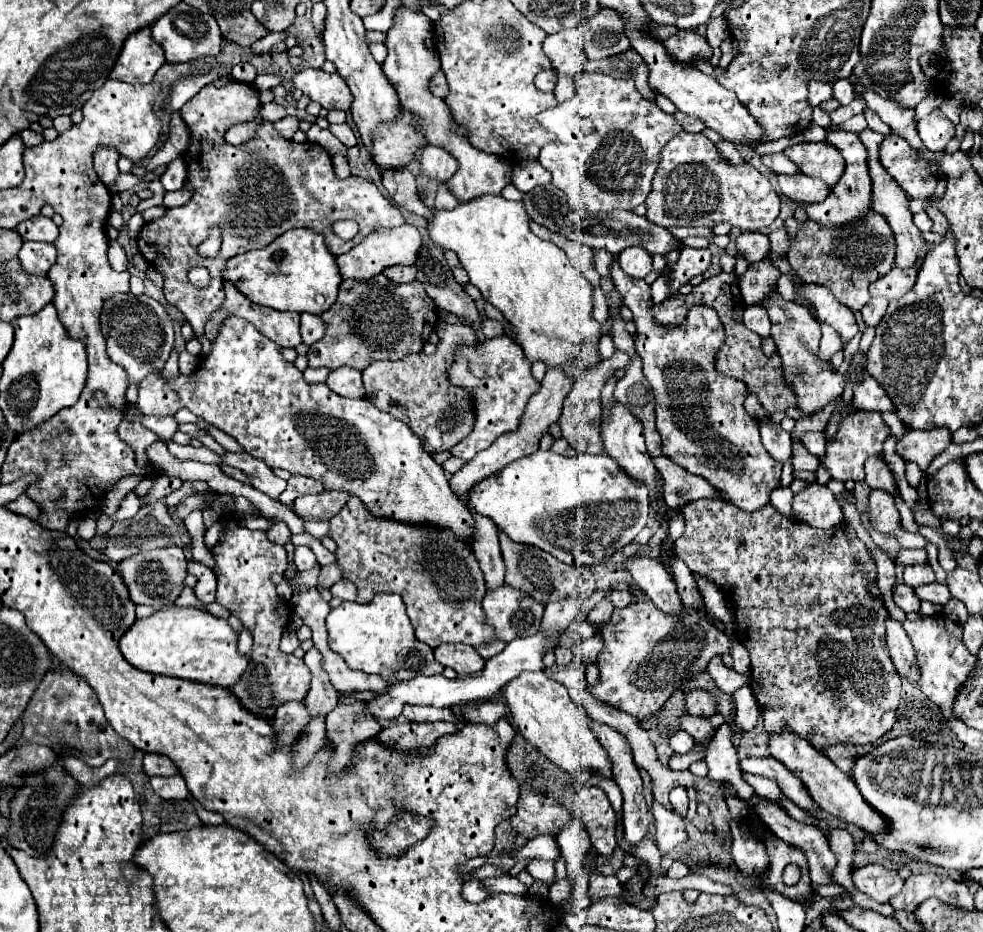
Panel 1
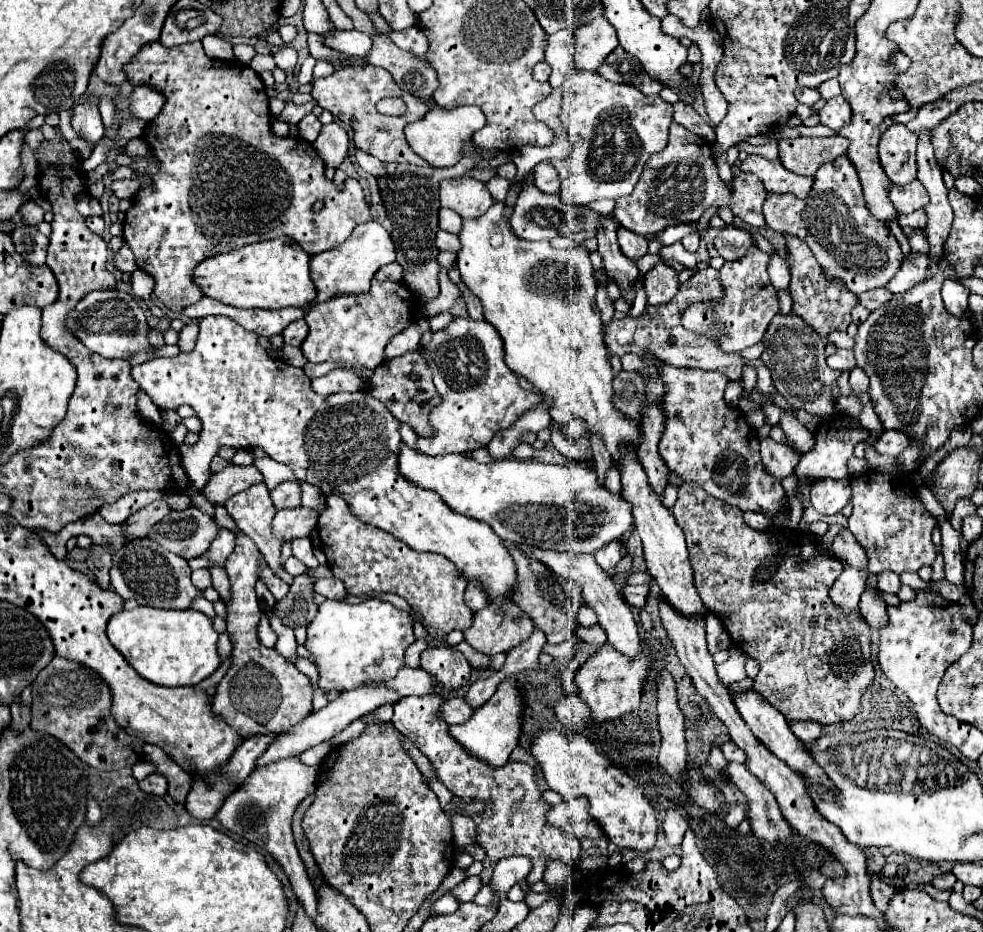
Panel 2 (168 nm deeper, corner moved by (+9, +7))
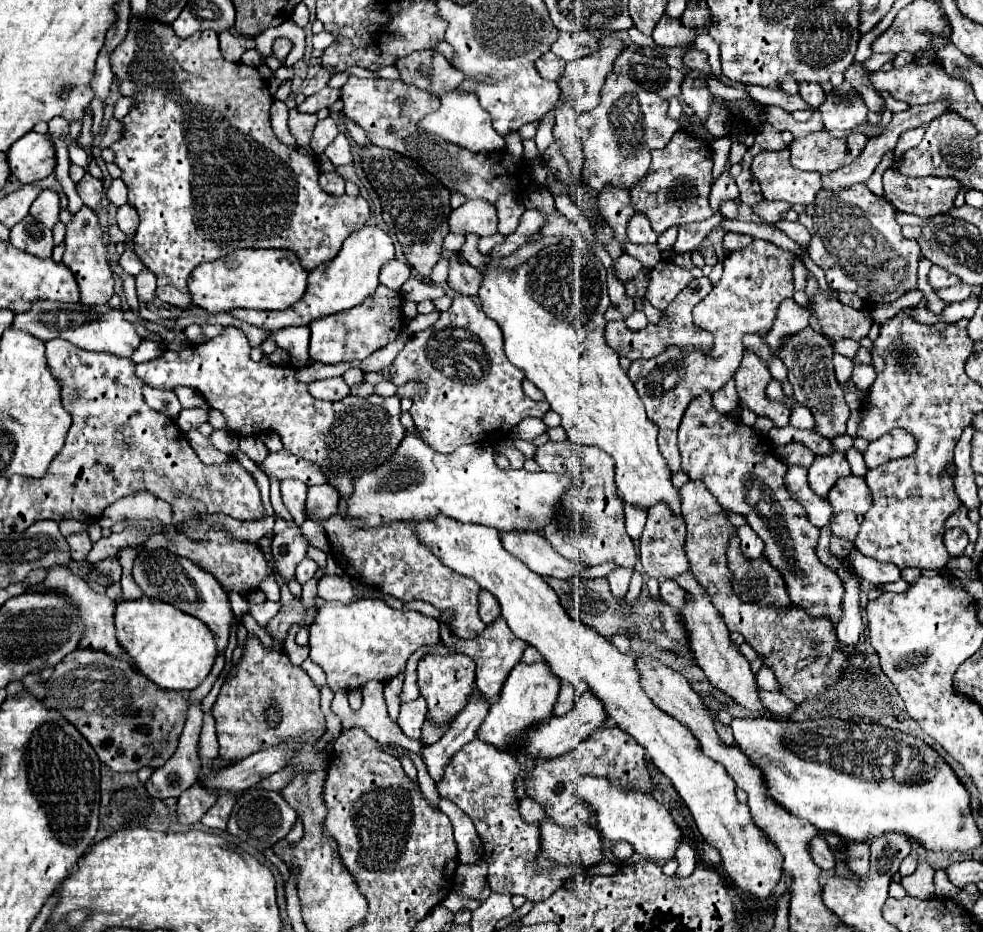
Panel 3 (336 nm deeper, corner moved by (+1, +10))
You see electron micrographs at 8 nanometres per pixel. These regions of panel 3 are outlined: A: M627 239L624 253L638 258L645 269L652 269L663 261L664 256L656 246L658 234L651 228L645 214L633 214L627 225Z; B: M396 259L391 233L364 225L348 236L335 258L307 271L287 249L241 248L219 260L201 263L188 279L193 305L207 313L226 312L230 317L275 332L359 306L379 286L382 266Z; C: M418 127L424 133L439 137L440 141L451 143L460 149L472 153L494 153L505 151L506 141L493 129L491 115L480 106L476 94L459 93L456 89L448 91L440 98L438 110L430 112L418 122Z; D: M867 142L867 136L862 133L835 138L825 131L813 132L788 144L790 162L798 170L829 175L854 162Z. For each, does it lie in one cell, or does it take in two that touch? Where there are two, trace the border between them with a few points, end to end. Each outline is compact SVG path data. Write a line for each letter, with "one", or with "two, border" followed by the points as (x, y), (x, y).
A: two, border (628, 241), (636, 244), (655, 244)
B: two, border (309, 271), (306, 289), (303, 297), (298, 302), (279, 310), (235, 307), (227, 312)
C: one
D: one

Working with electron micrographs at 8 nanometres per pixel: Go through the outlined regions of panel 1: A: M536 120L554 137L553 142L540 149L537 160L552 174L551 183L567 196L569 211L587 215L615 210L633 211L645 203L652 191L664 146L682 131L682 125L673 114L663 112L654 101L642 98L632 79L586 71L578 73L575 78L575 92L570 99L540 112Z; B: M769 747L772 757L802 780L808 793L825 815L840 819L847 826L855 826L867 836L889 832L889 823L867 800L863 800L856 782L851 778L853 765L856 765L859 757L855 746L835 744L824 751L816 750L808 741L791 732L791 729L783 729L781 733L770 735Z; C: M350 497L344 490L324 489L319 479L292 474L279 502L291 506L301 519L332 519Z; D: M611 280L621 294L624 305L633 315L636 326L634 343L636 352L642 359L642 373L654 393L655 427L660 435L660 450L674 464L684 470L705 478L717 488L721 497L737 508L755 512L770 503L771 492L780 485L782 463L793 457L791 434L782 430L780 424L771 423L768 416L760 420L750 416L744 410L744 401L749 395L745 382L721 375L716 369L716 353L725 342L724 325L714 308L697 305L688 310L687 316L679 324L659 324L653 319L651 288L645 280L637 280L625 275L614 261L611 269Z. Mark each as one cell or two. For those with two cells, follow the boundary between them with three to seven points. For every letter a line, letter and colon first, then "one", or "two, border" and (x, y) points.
A: one
B: two, border (823, 751), (842, 771), (850, 775)
C: two, border (324, 490), (300, 495), (291, 505)
D: two, border (759, 420), (760, 442), (768, 454), (781, 463)

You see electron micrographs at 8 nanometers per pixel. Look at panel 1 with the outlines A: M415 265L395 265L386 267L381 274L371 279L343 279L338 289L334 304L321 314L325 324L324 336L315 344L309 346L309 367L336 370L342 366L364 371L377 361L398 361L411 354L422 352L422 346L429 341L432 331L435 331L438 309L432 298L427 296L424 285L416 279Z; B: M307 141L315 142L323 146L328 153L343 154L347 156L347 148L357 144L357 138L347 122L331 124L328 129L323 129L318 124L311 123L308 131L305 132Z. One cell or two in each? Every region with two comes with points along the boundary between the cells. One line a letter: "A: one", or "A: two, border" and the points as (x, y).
A: two, border (382, 273), (397, 283), (415, 279)
B: two, border (326, 129), (337, 139), (347, 147)

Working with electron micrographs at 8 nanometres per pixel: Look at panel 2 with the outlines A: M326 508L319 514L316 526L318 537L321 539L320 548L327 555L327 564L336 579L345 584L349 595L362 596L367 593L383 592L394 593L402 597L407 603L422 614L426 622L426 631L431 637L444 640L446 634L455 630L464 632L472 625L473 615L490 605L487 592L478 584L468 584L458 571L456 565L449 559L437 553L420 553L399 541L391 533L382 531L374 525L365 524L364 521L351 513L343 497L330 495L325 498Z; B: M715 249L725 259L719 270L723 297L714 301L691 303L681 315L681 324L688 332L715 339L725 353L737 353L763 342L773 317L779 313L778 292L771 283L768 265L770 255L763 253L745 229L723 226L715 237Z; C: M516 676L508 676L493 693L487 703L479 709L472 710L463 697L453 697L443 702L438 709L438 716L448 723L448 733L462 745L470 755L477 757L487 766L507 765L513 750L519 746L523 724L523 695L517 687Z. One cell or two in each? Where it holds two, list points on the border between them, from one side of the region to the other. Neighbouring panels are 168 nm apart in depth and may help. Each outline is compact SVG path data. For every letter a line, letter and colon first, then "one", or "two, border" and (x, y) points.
A: two, border (468, 584), (463, 593), (463, 599), (464, 603), (474, 613)
B: two, border (753, 244), (737, 260), (725, 261)
C: two, border (473, 710), (462, 722), (448, 726)

